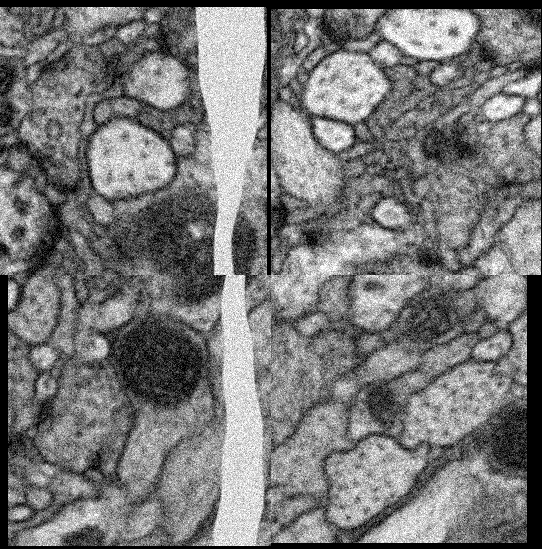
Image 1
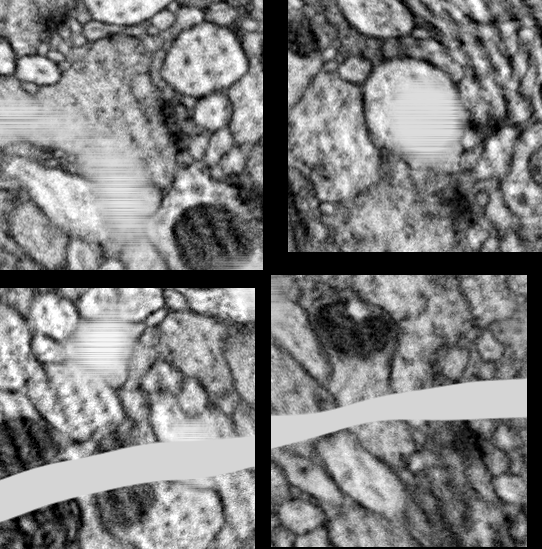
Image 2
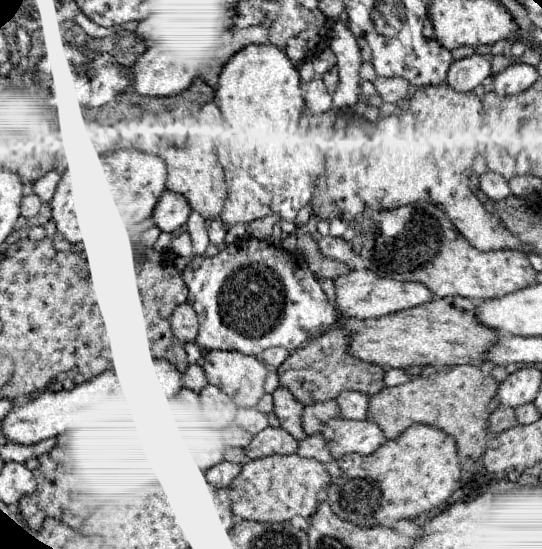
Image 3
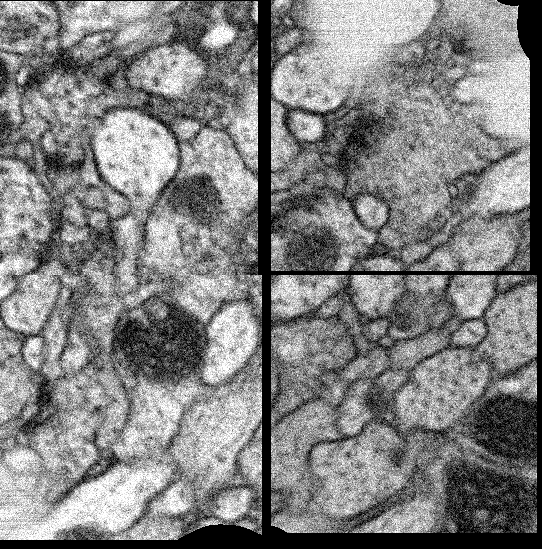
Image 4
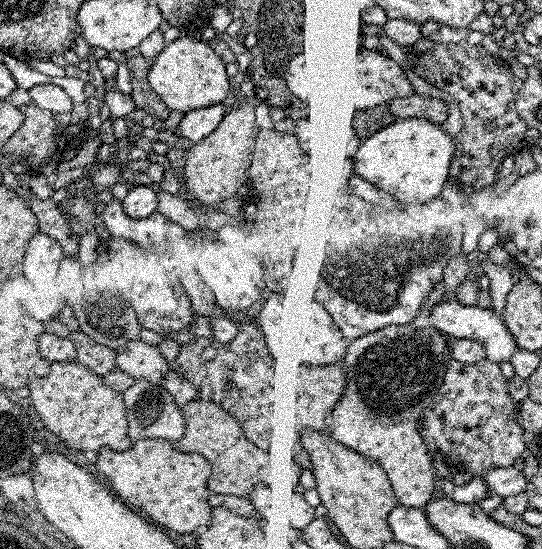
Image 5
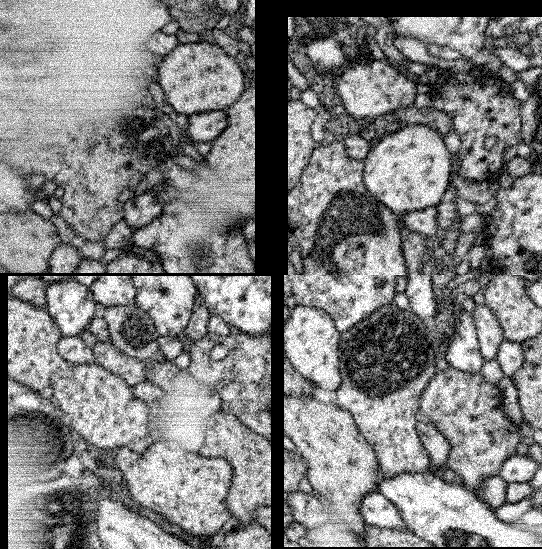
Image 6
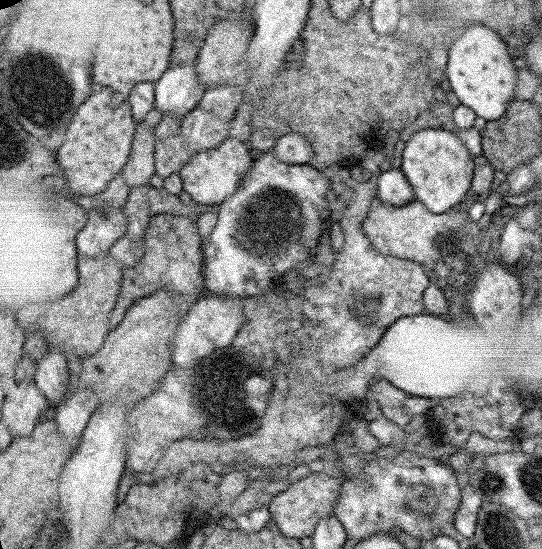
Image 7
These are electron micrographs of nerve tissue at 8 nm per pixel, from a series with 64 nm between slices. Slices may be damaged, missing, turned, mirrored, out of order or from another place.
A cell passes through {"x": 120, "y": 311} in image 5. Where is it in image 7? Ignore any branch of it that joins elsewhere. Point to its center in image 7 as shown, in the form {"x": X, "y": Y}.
{"x": 171, "y": 154}

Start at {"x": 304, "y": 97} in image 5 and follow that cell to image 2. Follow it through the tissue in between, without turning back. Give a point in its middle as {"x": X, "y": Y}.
{"x": 373, "y": 12}

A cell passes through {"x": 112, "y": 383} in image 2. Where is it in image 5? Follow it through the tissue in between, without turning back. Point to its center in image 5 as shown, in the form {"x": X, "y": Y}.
{"x": 100, "y": 358}

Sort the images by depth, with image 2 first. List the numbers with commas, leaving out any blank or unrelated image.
2, 3, 7, 4, 6, 1, 5

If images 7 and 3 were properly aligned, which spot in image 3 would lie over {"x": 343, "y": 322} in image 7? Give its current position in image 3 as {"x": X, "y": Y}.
{"x": 298, "y": 181}

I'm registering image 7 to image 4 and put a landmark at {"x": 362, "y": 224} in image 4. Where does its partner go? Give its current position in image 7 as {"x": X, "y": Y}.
{"x": 286, "y": 161}

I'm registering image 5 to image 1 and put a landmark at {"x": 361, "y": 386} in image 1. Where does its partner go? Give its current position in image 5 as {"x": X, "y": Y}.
{"x": 171, "y": 390}

